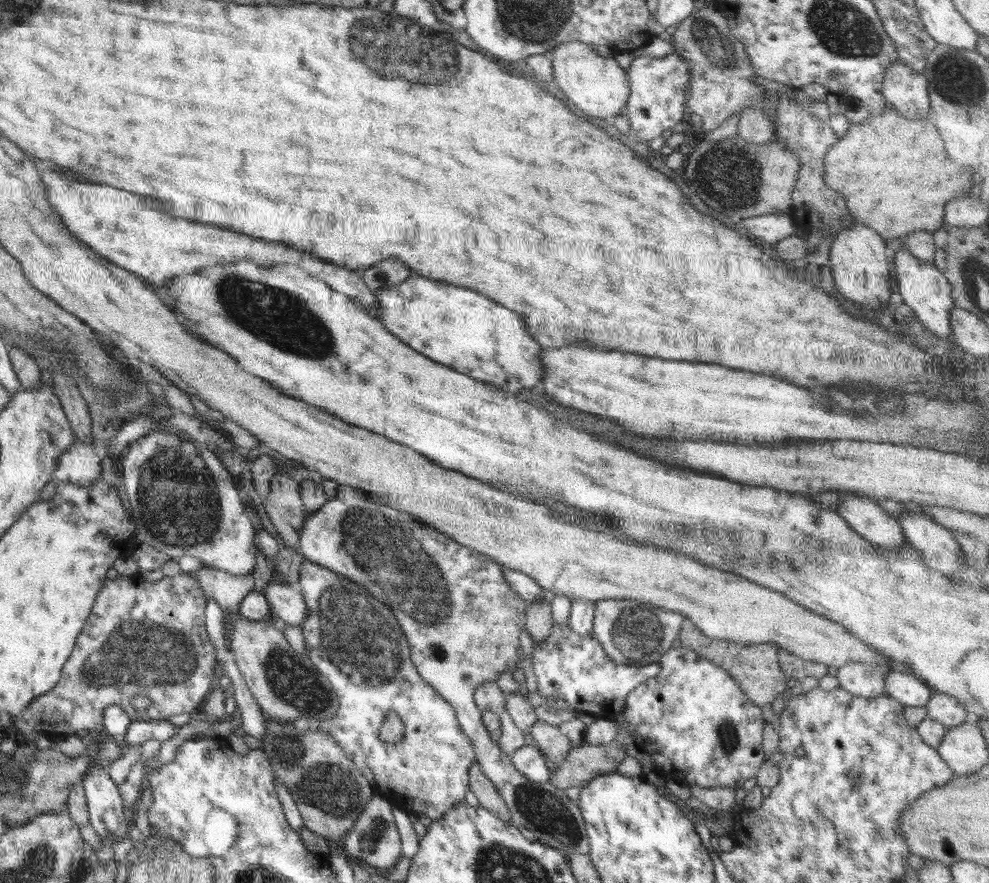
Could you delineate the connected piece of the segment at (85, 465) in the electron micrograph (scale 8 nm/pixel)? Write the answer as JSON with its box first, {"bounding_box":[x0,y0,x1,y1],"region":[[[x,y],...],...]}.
{"bounding_box":[52,444,100,486],"region":[[[76,444],[60,456],[52,482],[55,486],[60,483],[90,485],[100,479],[100,462],[92,445]]]}

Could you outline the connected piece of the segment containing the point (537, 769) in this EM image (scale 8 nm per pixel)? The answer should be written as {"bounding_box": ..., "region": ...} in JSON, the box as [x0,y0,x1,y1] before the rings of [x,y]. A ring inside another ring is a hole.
{"bounding_box":[511,742,553,783],"region":[[[532,742],[522,745],[516,752],[513,752],[511,761],[516,770],[533,783],[548,782],[553,771],[553,767]]]}

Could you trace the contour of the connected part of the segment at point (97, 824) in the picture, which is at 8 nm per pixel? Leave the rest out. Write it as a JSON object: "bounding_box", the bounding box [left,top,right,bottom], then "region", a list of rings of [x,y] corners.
{"bounding_box":[81,765,131,842],"region":[[[96,765],[88,769],[81,780],[87,800],[92,828],[100,838],[111,842],[122,840],[131,824],[124,819],[123,796],[111,779],[108,768]]]}

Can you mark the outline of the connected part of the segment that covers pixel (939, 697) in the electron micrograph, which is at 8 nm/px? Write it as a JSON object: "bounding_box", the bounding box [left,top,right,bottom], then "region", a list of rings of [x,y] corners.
{"bounding_box":[924,691,967,728],"region":[[[932,691],[931,699],[924,707],[927,717],[941,722],[946,728],[958,726],[967,720],[967,711],[961,702],[940,691]]]}

